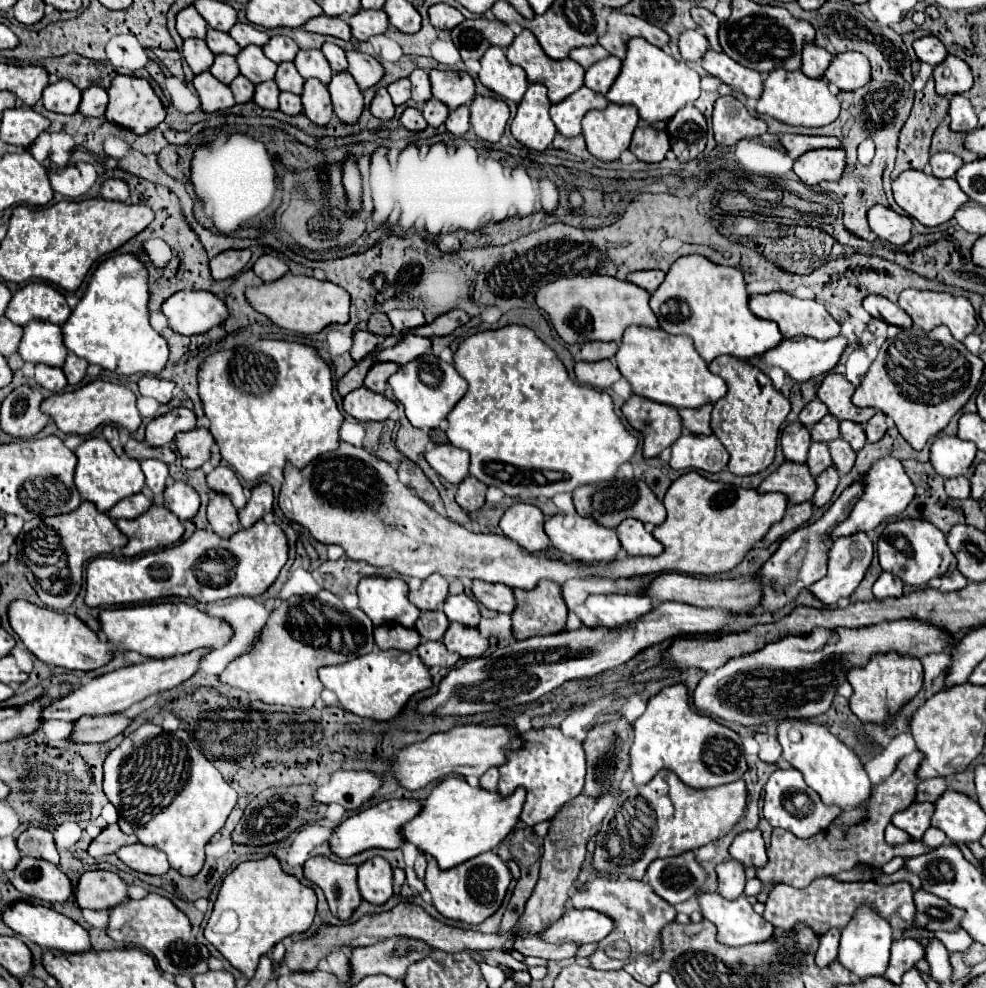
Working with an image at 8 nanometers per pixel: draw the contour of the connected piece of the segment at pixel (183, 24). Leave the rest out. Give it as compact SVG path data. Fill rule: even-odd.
M186 6L176 16L176 30L182 38L204 38L206 36L206 24L200 20L200 14L194 10L194 6Z

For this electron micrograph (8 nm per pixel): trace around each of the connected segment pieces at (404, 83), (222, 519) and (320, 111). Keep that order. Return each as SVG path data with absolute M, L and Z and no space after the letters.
M400 78L392 84L388 84L388 92L390 92L394 104L406 104L410 100L410 80Z
M216 494L210 500L210 504L208 504L208 520L210 520L210 524L212 524L212 528L214 528L214 532L218 536L230 536L230 534L236 534L238 530L242 530L236 508L222 494Z
M308 78L304 82L302 106L304 106L304 114L316 124L326 126L332 118L332 102L330 102L328 88L320 84L320 80L316 78Z

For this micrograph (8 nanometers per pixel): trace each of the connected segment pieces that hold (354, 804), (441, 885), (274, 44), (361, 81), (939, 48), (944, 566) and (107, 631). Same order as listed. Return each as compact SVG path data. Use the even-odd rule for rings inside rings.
M340 770L334 772L328 784L322 784L314 792L314 800L322 804L340 804L346 810L360 808L366 800L370 800L382 786L382 776L376 772L354 772Z
M484 852L484 856L476 856L476 860L468 860L468 864L448 868L448 872L440 872L440 868L436 868L436 860L428 860L424 876L424 884L432 894L432 904L436 906L436 910L444 918L460 920L466 924L480 924L490 914L494 914L502 904L510 880L512 874L506 862L494 852Z
M274 36L274 38L270 38L268 44L264 46L264 54L266 54L272 62L276 62L276 64L294 60L294 56L296 56L298 50L300 50L298 44L296 44L290 36Z
M350 50L346 52L346 58L348 58L348 72L354 76L360 90L374 86L384 76L384 68L380 66L380 62L364 52Z
M924 36L924 38L918 38L914 42L914 50L916 50L916 56L922 60L922 62L928 62L932 66L938 66L944 58L946 58L946 48L944 44L936 38L936 36Z
M898 520L888 524L878 540L878 560L882 570L886 572L880 574L872 588L876 600L902 596L904 584L924 586L932 578L940 578L958 570L956 556L952 554L946 542L946 534L926 520ZM888 572L894 576L890 576Z
M184 602L102 610L98 616L98 624L100 624L98 634L102 634L108 644L122 650L134 650L148 658L172 658L188 654L196 648L220 648L232 636L232 628L226 620L212 618L200 612L196 606Z

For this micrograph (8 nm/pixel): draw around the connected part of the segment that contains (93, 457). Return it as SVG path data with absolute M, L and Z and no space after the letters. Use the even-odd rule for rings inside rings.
M88 438L84 440L76 450L78 466L74 474L74 484L82 496L82 500L92 500L100 512L108 512L116 502L122 498L128 498L132 494L138 494L144 488L144 472L140 468L140 462L124 456L116 456L110 444L104 438Z

